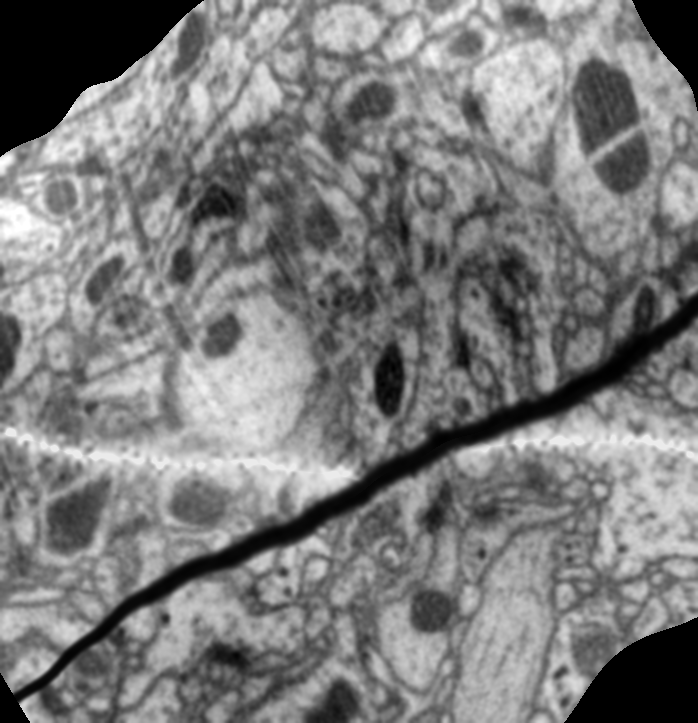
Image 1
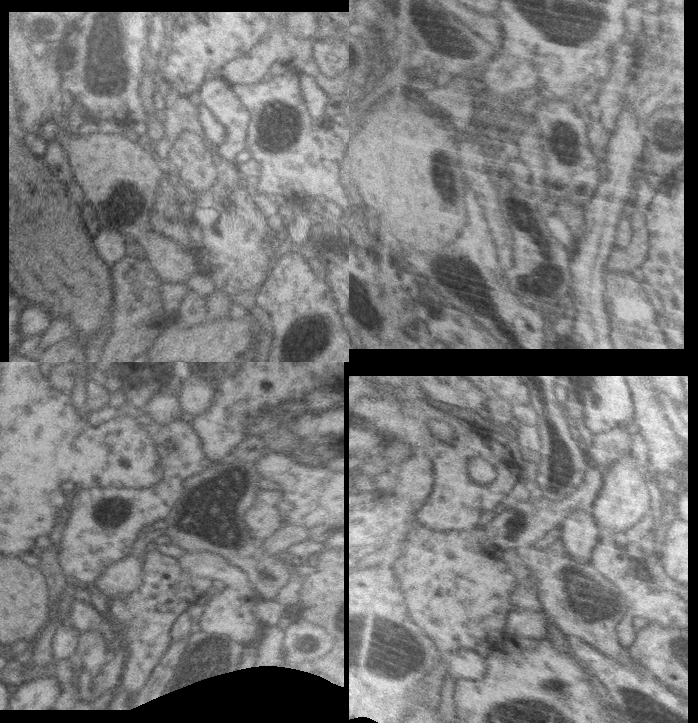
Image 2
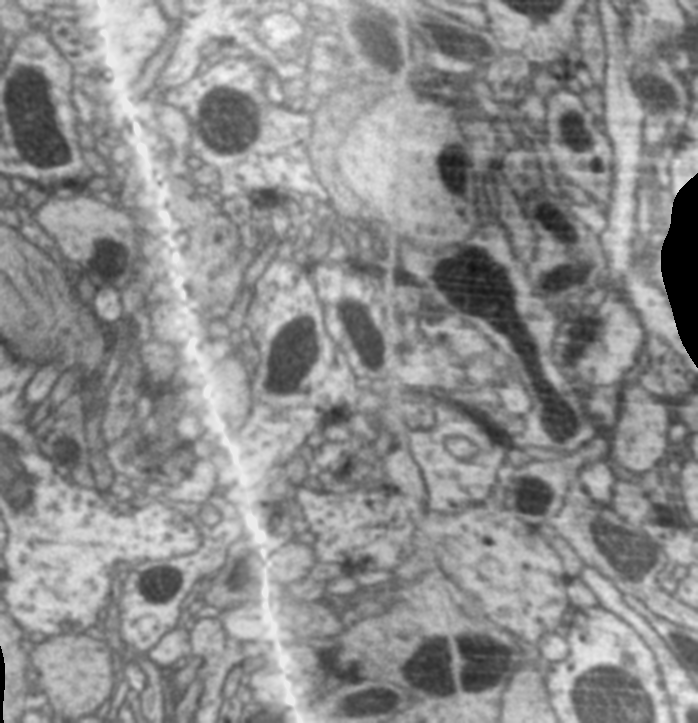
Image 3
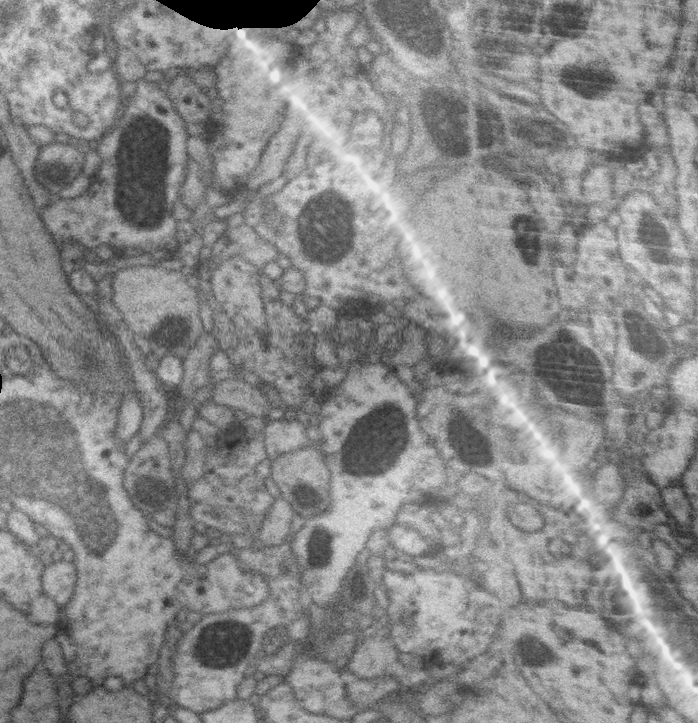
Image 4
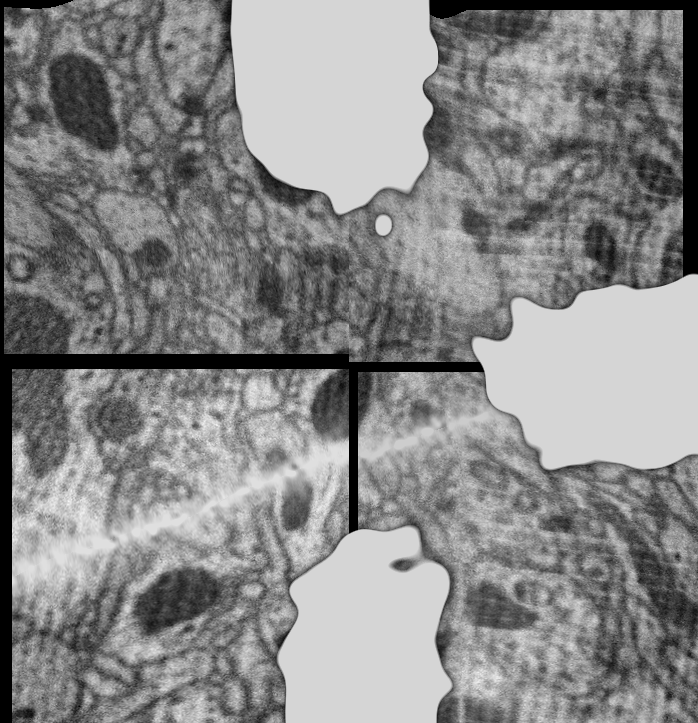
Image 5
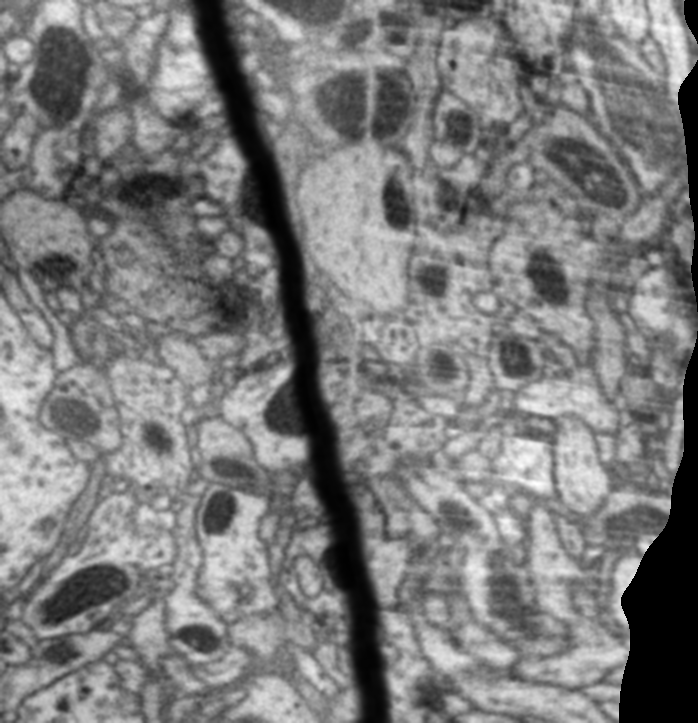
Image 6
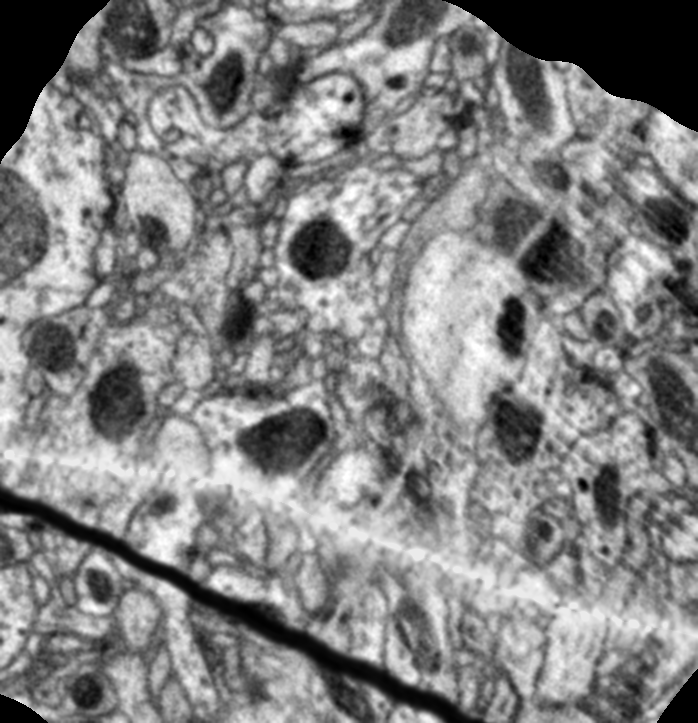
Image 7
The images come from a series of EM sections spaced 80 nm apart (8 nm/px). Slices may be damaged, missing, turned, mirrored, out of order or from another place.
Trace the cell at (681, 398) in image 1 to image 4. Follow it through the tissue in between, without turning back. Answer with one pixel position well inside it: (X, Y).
(237, 716)

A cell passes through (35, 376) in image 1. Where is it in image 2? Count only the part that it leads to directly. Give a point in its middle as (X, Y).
(487, 25)

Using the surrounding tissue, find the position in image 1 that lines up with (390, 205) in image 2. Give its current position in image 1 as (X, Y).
(287, 383)

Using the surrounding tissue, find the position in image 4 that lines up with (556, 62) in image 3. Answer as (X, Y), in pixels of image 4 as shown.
(623, 152)

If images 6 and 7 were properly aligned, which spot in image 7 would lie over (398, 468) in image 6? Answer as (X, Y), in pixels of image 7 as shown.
(409, 595)

